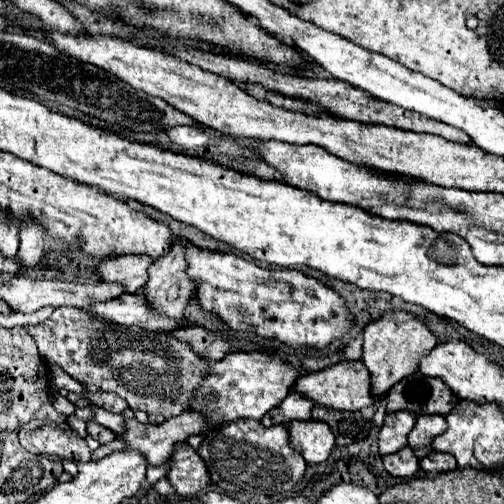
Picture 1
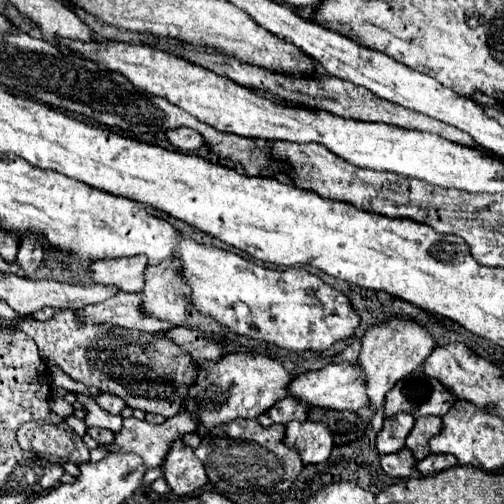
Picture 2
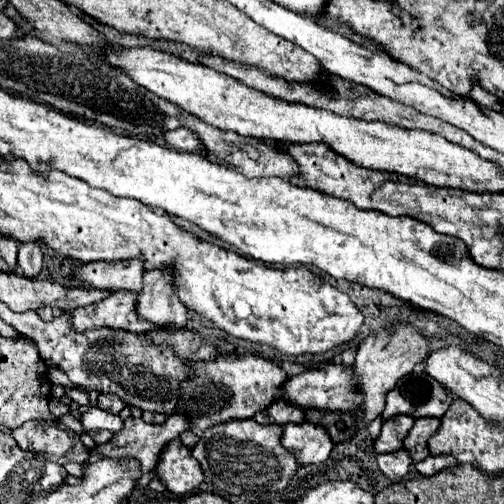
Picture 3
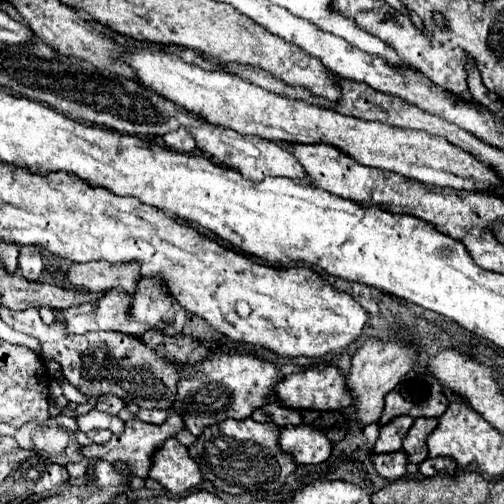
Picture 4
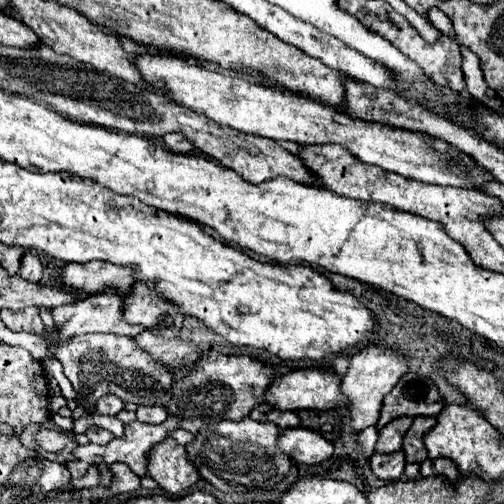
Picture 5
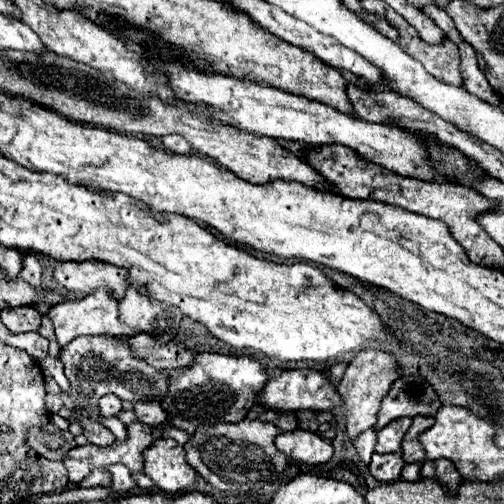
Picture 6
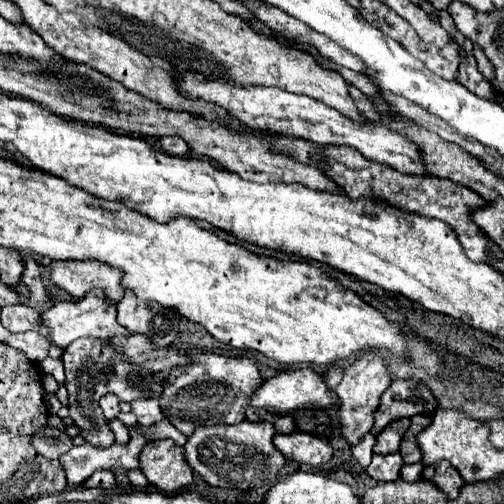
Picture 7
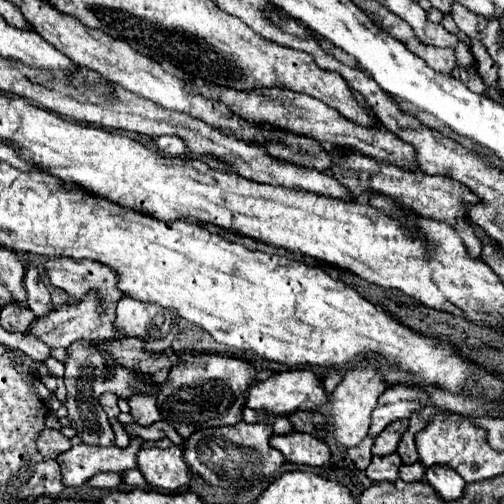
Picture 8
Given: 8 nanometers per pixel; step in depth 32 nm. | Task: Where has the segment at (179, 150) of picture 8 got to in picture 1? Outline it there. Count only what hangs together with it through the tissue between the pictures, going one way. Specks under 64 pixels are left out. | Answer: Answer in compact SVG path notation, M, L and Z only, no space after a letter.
M176 126L176 128L172 128L172 130L168 130L168 136L176 142L176 144L180 144L180 146L184 146L184 148L204 148L206 144L208 144L208 136L206 136L206 132L204 130L200 130L198 126Z

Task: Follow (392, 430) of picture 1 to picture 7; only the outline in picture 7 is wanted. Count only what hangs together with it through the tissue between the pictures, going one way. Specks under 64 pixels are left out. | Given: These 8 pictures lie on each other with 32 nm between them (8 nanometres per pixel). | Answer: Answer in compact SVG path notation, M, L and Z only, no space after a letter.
M400 418L400 420L388 424L388 426L378 434L374 452L376 452L376 454L392 454L392 452L398 452L400 440L402 440L404 432L408 430L408 426L410 426L410 418Z

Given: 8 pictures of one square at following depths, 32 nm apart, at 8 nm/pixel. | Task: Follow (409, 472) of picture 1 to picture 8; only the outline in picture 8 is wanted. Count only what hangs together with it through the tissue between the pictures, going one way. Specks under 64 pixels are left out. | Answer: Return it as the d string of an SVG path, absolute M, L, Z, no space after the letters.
M396 452L388 454L388 456L374 456L366 470L366 476L374 482L382 482L382 480L394 482L394 480L398 480L400 464L402 464L402 460Z

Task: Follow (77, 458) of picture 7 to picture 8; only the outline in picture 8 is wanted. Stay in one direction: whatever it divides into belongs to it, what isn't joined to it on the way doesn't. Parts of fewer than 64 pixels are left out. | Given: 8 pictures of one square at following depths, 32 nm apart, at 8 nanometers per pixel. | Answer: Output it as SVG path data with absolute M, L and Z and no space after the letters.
M132 438L126 448L110 446L98 448L88 444L72 446L68 452L60 454L56 460L62 468L62 478L66 486L80 486L98 472L124 472L136 468L136 456L142 446L142 438Z

